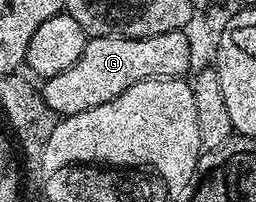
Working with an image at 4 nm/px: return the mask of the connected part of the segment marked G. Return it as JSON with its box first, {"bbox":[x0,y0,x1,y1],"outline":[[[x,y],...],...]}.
{"bbox":[41,30,190,117],"outline":[[[185,30],[160,33],[156,37],[123,39],[121,35],[95,35],[87,38],[84,53],[64,73],[56,73],[41,84],[44,101],[58,117],[96,109],[124,89],[149,79],[177,79],[190,67],[190,39]]]}

